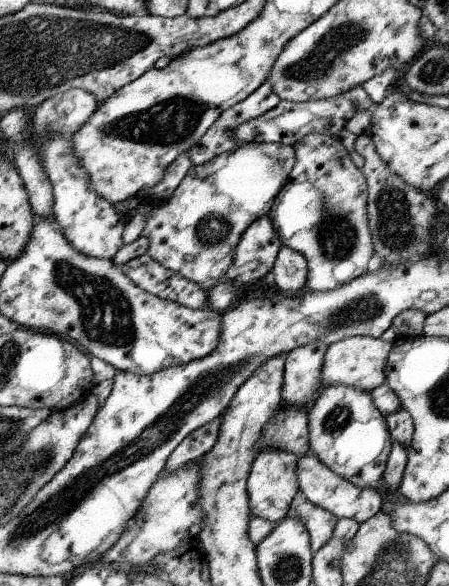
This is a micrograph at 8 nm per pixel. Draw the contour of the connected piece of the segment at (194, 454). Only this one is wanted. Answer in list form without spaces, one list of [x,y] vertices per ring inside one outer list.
[[[224,412],[218,414],[218,417],[211,422],[196,428],[191,434],[188,434],[168,456],[161,471],[162,474],[170,474],[174,470],[178,470],[182,464],[186,466],[186,464],[200,459],[206,452],[209,452],[214,446],[216,438],[218,438],[218,426],[220,426],[222,414]]]

